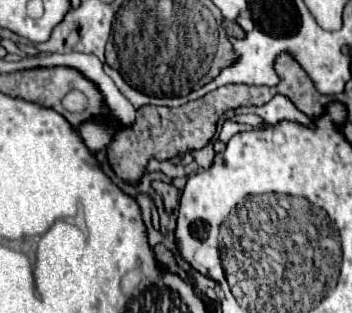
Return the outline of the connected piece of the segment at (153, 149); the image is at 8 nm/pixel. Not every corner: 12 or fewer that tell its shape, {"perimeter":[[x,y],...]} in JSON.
{"perimeter":[[229,85],[183,107],[145,105],[107,146],[139,183],[147,161],[205,147],[225,111],[279,87]]}

